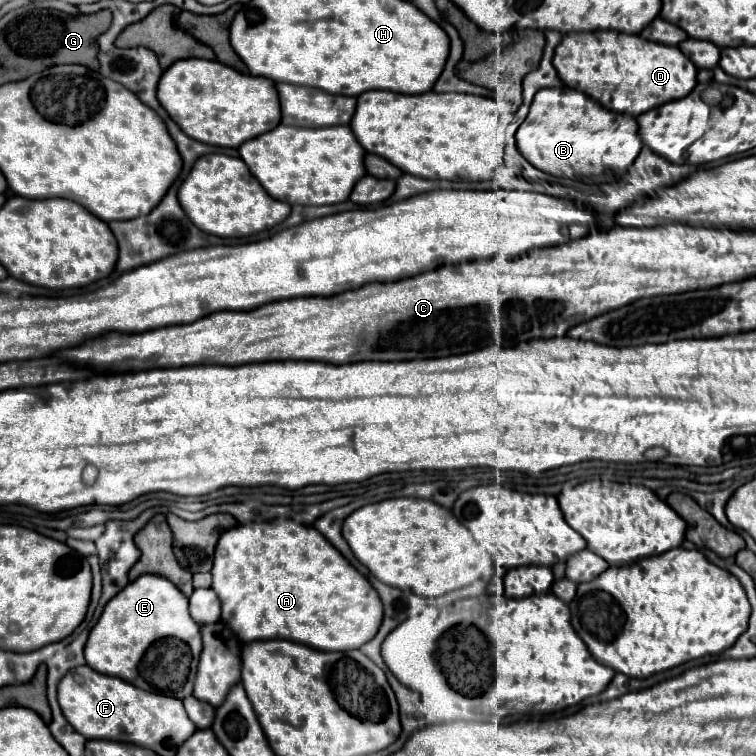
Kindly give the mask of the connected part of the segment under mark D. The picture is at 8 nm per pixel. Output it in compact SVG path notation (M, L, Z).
M619 31L569 33L555 49L553 65L567 87L583 89L605 109L627 115L641 115L667 101L685 97L697 85L697 67L681 53L679 47L659 45L639 35Z

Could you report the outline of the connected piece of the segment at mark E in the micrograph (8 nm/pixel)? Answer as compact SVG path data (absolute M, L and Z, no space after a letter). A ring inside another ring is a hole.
M143 575L115 595L85 645L87 665L97 673L115 675L151 693L181 701L193 693L199 655L201 633L189 615L189 601L169 579L159 575Z

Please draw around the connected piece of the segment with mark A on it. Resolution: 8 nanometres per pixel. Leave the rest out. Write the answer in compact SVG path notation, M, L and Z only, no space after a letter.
M291 519L227 529L215 547L211 575L211 587L221 599L221 619L243 643L289 639L319 651L347 651L371 641L383 623L383 605L371 583L315 527Z

